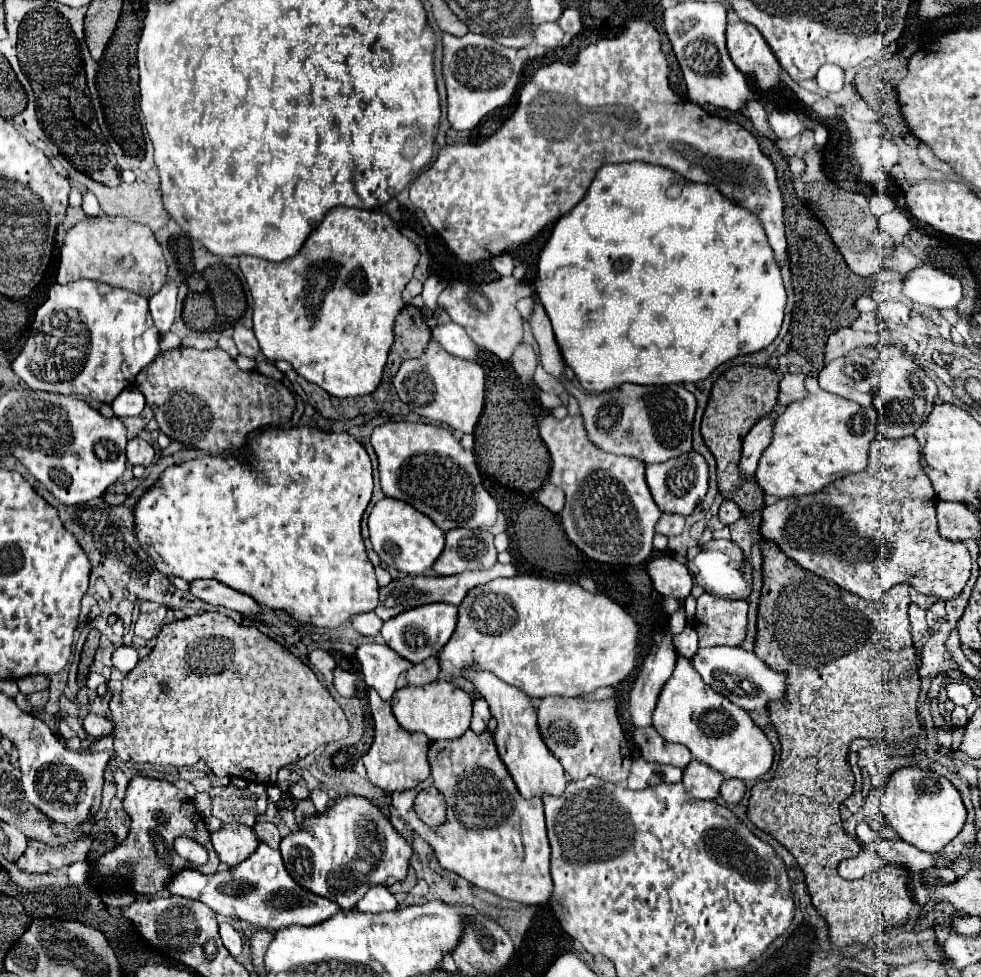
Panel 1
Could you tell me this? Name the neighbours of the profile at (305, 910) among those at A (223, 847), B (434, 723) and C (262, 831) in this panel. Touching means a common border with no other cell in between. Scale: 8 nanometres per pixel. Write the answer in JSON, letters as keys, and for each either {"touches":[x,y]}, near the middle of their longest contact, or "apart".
{"A":{"touches":[246,858]},"B":"apart","C":{"touches":[269,845]}}

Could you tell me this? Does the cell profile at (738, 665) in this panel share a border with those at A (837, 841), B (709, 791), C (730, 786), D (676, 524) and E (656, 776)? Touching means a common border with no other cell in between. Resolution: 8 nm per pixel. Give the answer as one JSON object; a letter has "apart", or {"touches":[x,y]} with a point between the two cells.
{"A":{"touches":[777,672]},"B":"apart","C":"apart","D":"apart","E":"apart"}

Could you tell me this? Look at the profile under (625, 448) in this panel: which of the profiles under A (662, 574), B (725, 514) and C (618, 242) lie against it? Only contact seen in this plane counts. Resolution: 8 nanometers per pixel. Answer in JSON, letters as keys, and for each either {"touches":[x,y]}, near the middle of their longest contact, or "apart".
{"A":"apart","B":"apart","C":{"touches":[632,383]}}

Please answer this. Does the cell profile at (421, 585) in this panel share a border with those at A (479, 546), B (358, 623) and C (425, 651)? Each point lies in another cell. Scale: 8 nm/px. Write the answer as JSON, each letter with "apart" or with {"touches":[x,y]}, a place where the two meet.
{"A":{"touches":[464,570]},"B":{"touches":[378,616]},"C":{"touches":[419,606]}}

